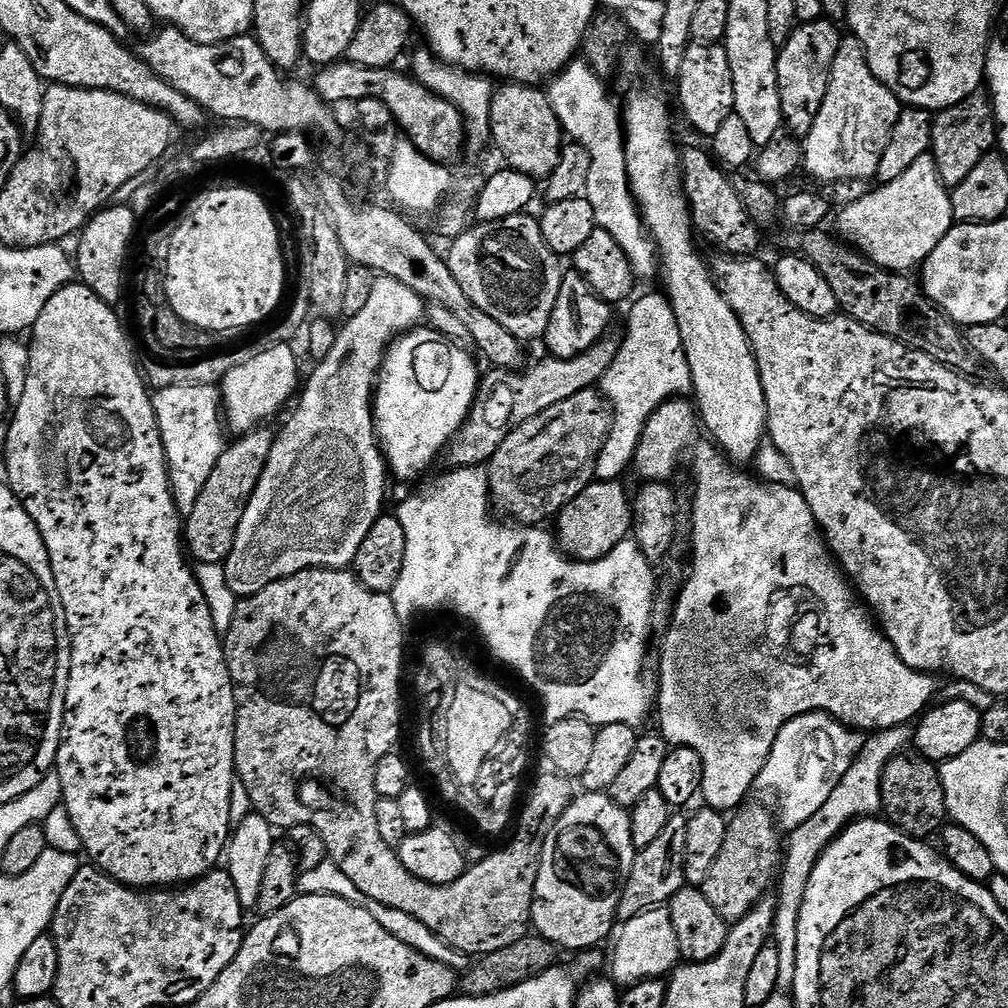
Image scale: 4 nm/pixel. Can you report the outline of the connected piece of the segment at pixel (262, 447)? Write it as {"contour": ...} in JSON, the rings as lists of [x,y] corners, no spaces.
{"contour":[[[261,426],[251,432],[243,433],[233,444],[231,441],[225,447],[222,458],[218,458],[218,466],[210,470],[210,478],[206,478],[202,494],[198,494],[198,503],[194,506],[194,510],[190,510],[182,528],[187,555],[196,564],[223,564],[228,559],[234,546],[234,538],[238,534],[238,526],[242,522],[242,514],[246,514],[246,506],[270,458],[274,439],[273,429],[270,429],[271,427]]]}

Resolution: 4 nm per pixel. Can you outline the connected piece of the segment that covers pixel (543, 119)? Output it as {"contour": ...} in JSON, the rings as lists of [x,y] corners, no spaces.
{"contour":[[[515,82],[501,83],[492,93],[490,130],[492,131],[491,143],[494,148],[496,144],[497,150],[504,155],[503,163],[507,167],[513,168],[515,172],[525,172],[537,182],[547,181],[548,177],[554,174],[555,167],[560,162],[560,154],[566,145],[566,137],[564,127],[558,122],[558,114],[554,112],[554,106],[543,87]]]}

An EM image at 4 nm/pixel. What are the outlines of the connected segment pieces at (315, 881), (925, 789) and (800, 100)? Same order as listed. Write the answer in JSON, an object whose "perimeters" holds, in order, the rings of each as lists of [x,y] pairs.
{"perimeters":[[[[329,862],[309,872],[301,871],[298,876],[298,888],[306,896],[337,896],[346,902],[370,910],[370,914],[374,914],[374,919],[383,928],[390,930],[390,934],[394,934],[394,938],[406,942],[406,946],[410,946],[422,954],[450,966],[458,974],[463,973],[469,967],[470,957],[466,953],[454,950],[446,942],[442,942],[442,938],[438,938],[438,934],[434,934],[426,926],[422,926],[422,922],[418,922],[418,918],[410,918],[410,914],[402,914],[402,910],[390,910],[390,906],[382,906],[382,902],[374,902],[374,898],[366,898],[366,894],[362,894],[362,890],[358,890],[358,886],[354,886],[354,882],[350,882],[350,878],[346,878],[346,874],[342,874],[342,870],[337,864]]],[[[908,750],[893,757],[881,774],[881,809],[888,823],[908,836],[929,838],[935,832],[937,835],[949,819],[946,790],[942,786],[939,767],[926,757]]],[[[828,18],[811,20],[805,24],[797,23],[794,34],[790,34],[788,41],[776,53],[780,109],[787,131],[797,138],[807,136],[826,98],[826,90],[832,77],[834,54],[838,54],[842,39],[842,32],[831,23],[835,24]]]]}

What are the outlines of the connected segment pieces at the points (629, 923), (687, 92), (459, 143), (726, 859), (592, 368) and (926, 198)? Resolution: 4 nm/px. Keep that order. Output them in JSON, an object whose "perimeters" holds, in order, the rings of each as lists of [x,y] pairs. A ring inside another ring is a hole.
{"perimeters":[[[[667,907],[651,908],[638,914],[638,918],[623,921],[624,928],[615,937],[616,949],[610,952],[611,979],[620,986],[641,984],[644,980],[658,980],[667,977],[681,963],[678,950],[678,934],[674,934],[674,922],[670,920]]],[[[691,43],[686,49],[686,58],[682,58],[682,70],[678,77],[680,83],[680,104],[684,107],[684,116],[701,132],[705,138],[718,134],[722,122],[734,112],[734,80],[730,74],[730,60],[726,50],[720,44]]],[[[337,62],[319,69],[316,76],[314,89],[317,95],[331,106],[336,106],[339,100],[349,100],[355,102],[362,98],[374,98],[377,96],[386,106],[390,108],[395,127],[401,128],[403,135],[410,143],[417,148],[426,158],[436,161],[445,166],[451,165],[451,160],[456,160],[466,152],[466,121],[460,109],[455,108],[446,98],[442,98],[438,93],[431,92],[426,86],[422,86],[411,75],[396,72],[395,67],[390,68],[367,68],[347,62]]],[[[748,802],[728,820],[726,842],[722,844],[722,854],[710,868],[710,874],[702,886],[710,906],[722,914],[722,918],[735,922],[750,914],[758,901],[765,899],[768,887],[773,887],[782,867],[782,837],[777,821],[760,804]]],[[[609,334],[590,346],[590,350],[574,358],[558,360],[548,354],[545,360],[538,361],[533,368],[492,368],[488,373],[485,371],[480,387],[476,389],[476,401],[468,411],[464,425],[448,441],[446,457],[452,463],[451,467],[458,469],[487,465],[498,446],[502,446],[508,435],[522,426],[522,422],[530,422],[530,418],[542,414],[542,410],[550,410],[550,406],[558,406],[558,402],[566,402],[566,398],[574,398],[574,394],[582,390],[596,388],[603,381],[606,370],[614,366],[620,341],[619,335]]],[[[930,154],[918,158],[902,178],[873,187],[865,196],[858,198],[858,202],[850,202],[839,209],[838,215],[839,235],[849,245],[859,249],[879,268],[905,274],[911,273],[911,268],[919,269],[923,265],[924,259],[934,246],[938,246],[938,242],[942,242],[942,238],[946,238],[954,223],[951,191],[941,182]]]]}

